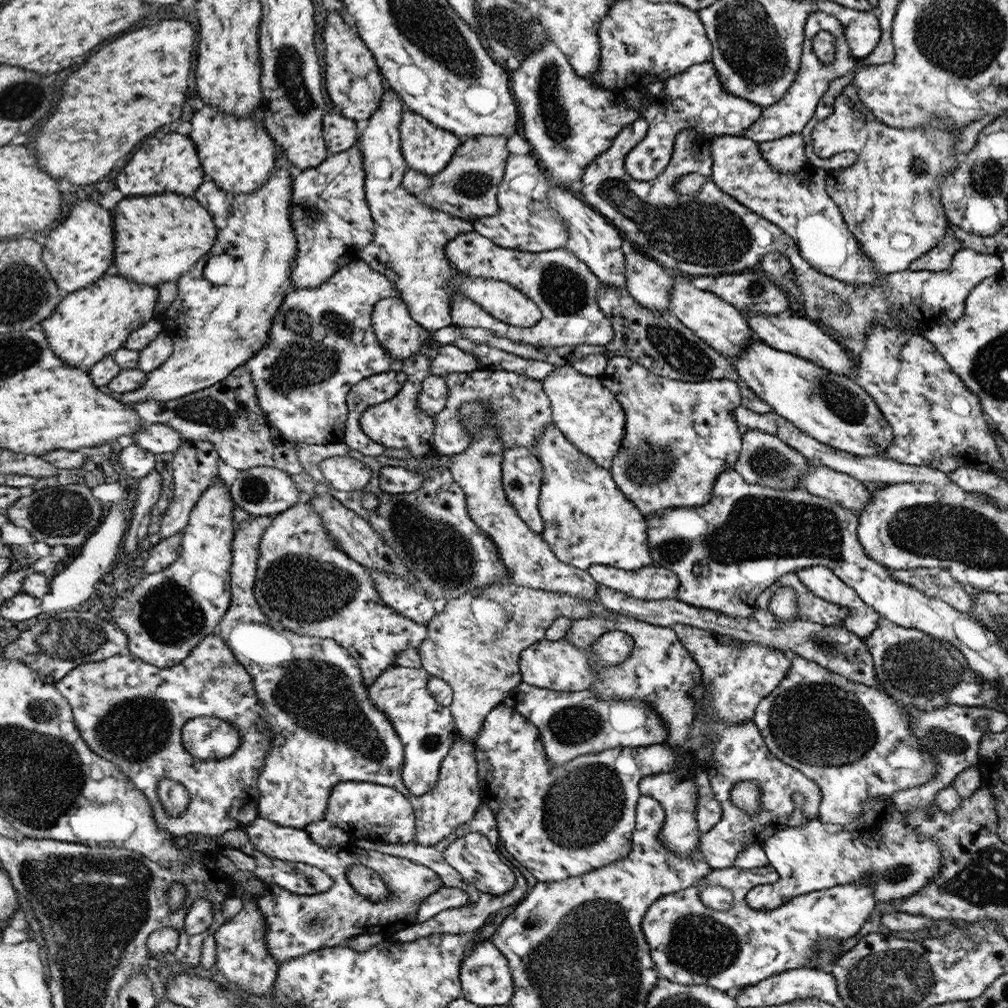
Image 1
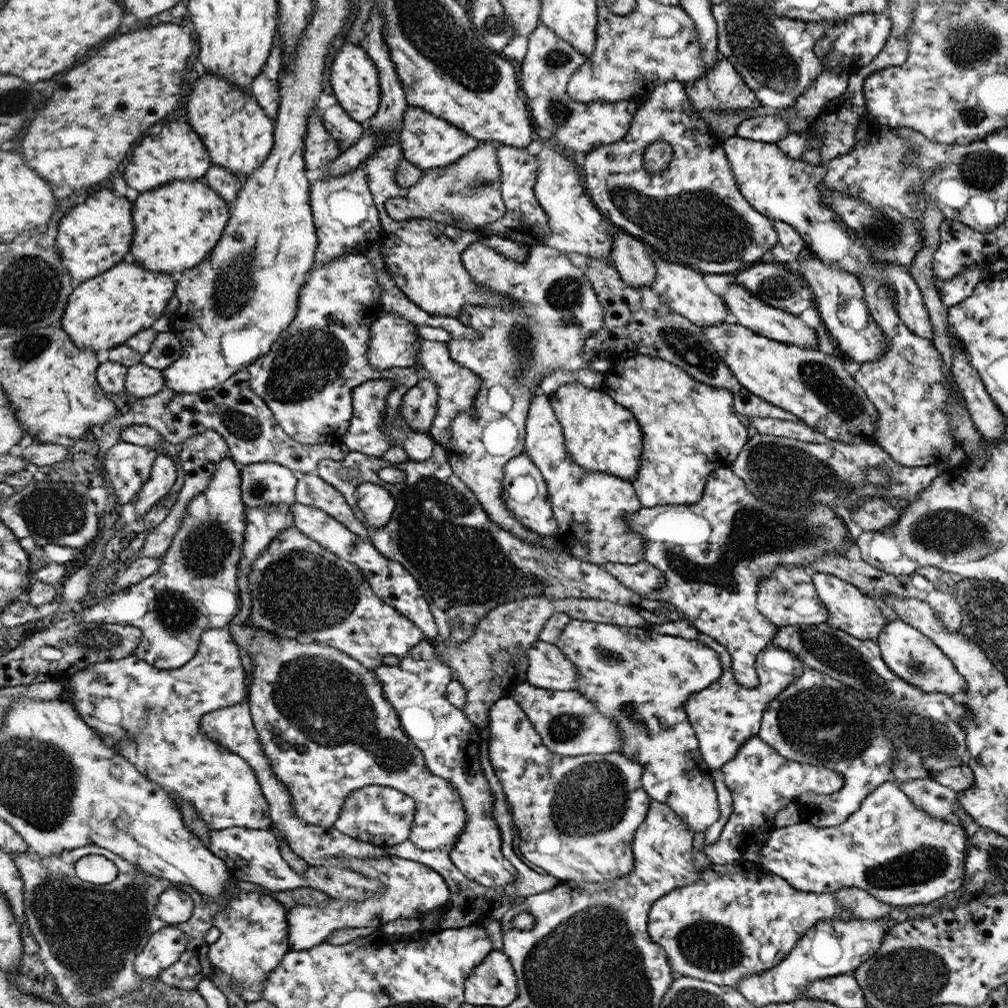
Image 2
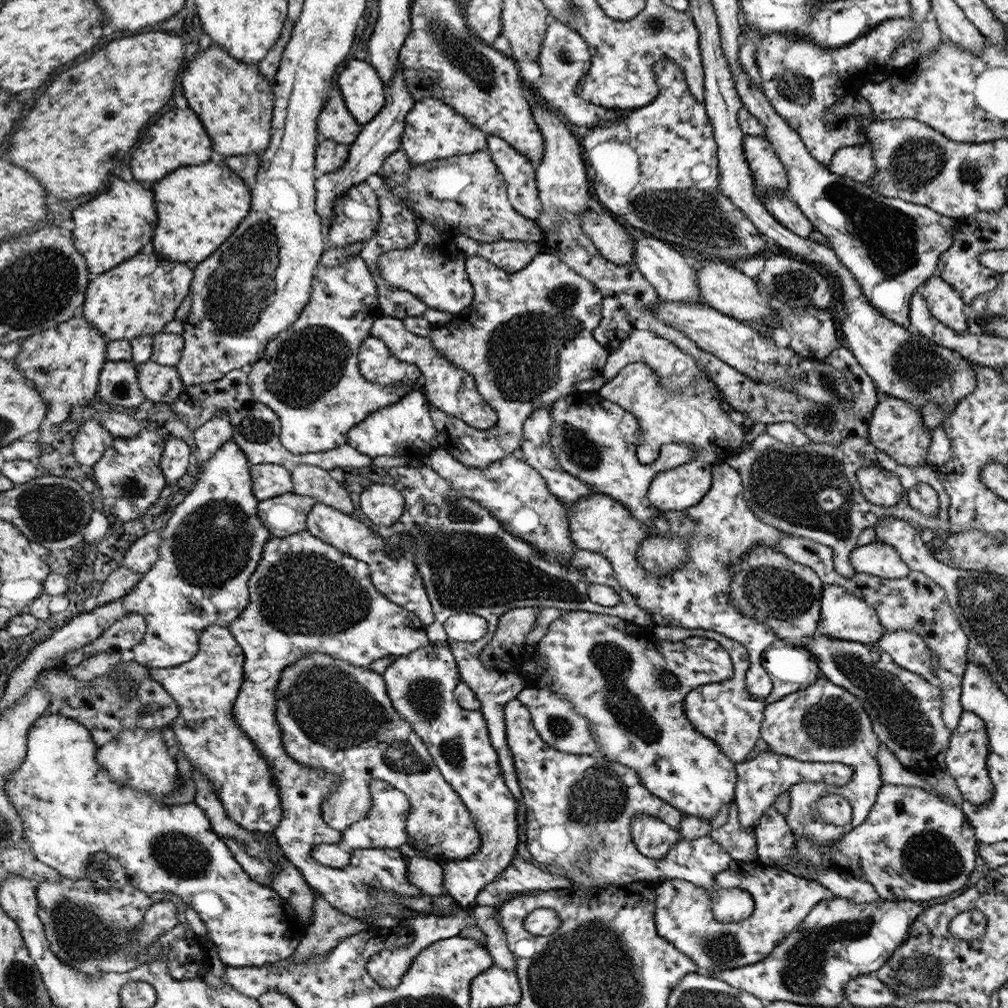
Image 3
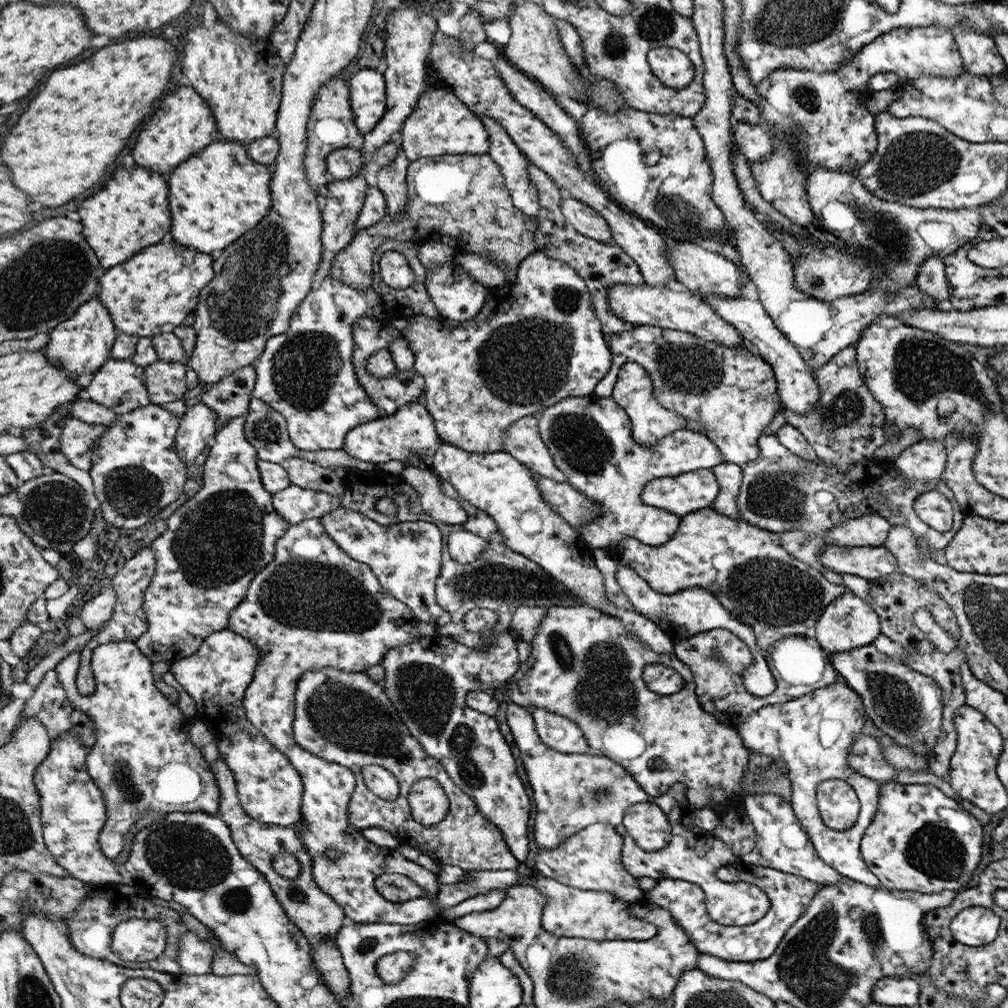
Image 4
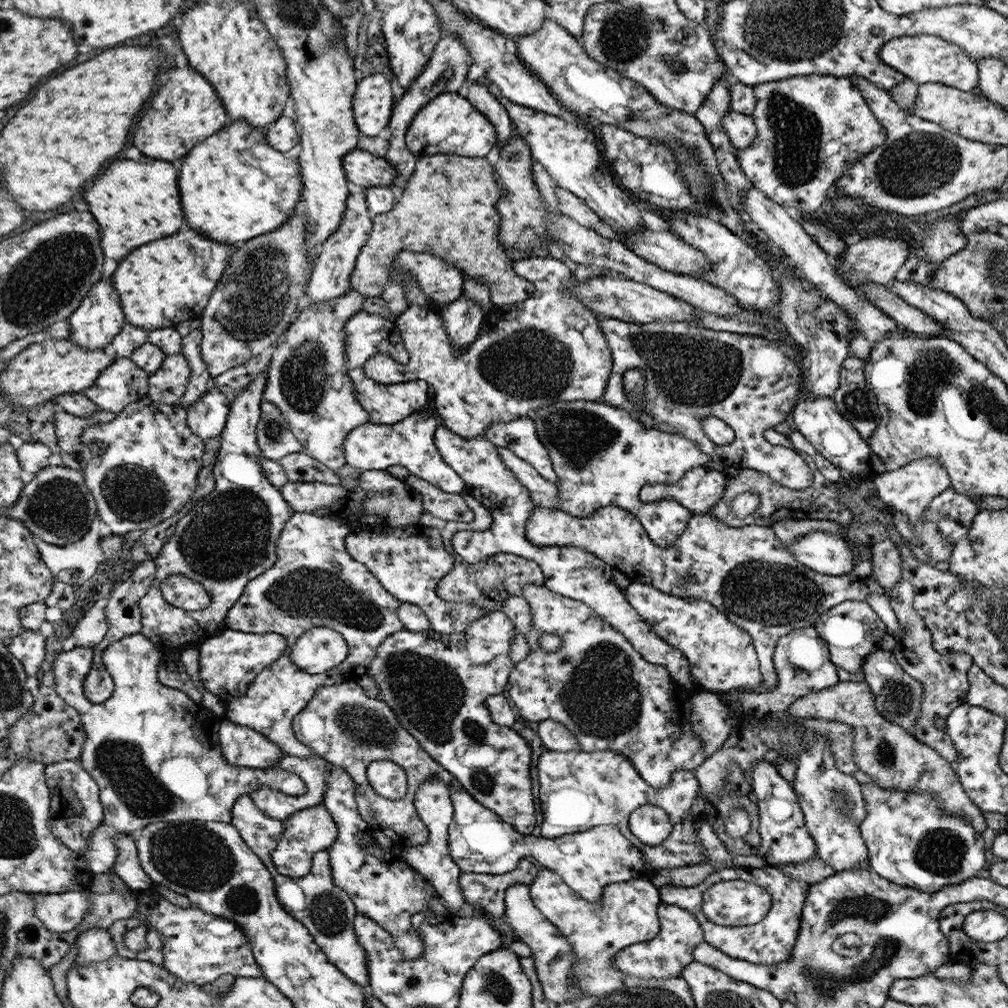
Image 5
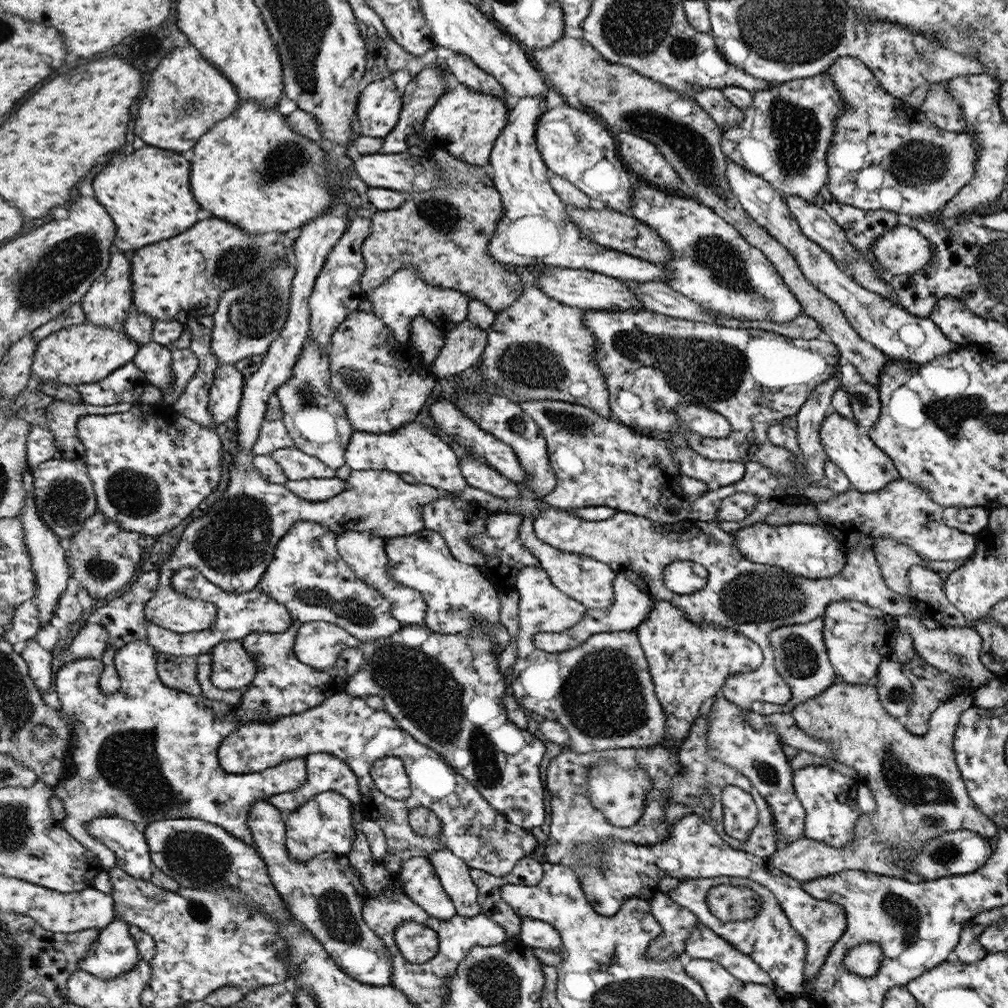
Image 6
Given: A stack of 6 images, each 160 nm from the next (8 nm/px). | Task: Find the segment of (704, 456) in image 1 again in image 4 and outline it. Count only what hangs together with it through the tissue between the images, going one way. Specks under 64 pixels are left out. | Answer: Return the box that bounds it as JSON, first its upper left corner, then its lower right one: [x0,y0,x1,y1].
[612,363,720,517]

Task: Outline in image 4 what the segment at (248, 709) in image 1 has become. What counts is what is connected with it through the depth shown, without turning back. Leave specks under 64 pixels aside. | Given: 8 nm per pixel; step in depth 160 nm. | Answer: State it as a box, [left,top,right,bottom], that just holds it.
[169,629,305,826]

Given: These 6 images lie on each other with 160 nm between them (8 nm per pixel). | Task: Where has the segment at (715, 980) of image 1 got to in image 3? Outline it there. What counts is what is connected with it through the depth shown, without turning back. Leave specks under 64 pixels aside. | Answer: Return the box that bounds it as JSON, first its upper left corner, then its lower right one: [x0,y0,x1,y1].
[658,862,833,975]

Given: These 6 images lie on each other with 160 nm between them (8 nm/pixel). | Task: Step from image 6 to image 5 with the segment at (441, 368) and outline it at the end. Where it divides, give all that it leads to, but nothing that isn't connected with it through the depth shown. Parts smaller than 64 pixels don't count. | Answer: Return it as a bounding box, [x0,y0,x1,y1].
[441,293,486,352]

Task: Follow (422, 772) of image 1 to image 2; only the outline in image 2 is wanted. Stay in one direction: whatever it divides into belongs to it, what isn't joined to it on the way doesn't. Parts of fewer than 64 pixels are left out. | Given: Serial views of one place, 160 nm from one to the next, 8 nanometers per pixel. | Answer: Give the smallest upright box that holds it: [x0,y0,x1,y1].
[374,653,516,888]

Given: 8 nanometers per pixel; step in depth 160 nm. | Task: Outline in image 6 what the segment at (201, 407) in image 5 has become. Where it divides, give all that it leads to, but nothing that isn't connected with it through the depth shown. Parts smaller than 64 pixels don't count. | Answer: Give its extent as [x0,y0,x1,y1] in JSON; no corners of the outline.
[210,364,245,425]

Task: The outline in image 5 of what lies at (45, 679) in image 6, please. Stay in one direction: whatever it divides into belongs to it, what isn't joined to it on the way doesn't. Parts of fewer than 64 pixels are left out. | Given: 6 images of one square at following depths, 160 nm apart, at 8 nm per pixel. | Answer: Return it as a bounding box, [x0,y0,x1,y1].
[9,630,48,689]

